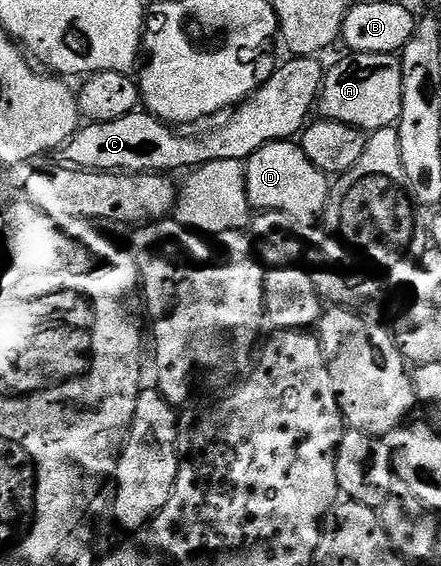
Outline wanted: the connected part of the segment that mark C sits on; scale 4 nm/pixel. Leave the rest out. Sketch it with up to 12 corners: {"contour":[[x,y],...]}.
{"contour":[[274,67],[218,128],[184,136],[144,110],[82,123],[74,168],[126,174],[244,162],[293,140],[326,69]]}

